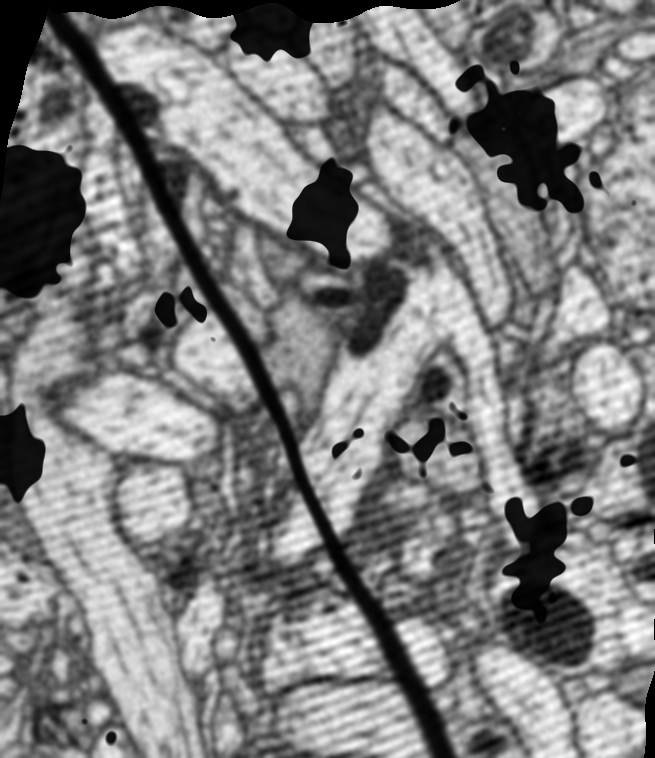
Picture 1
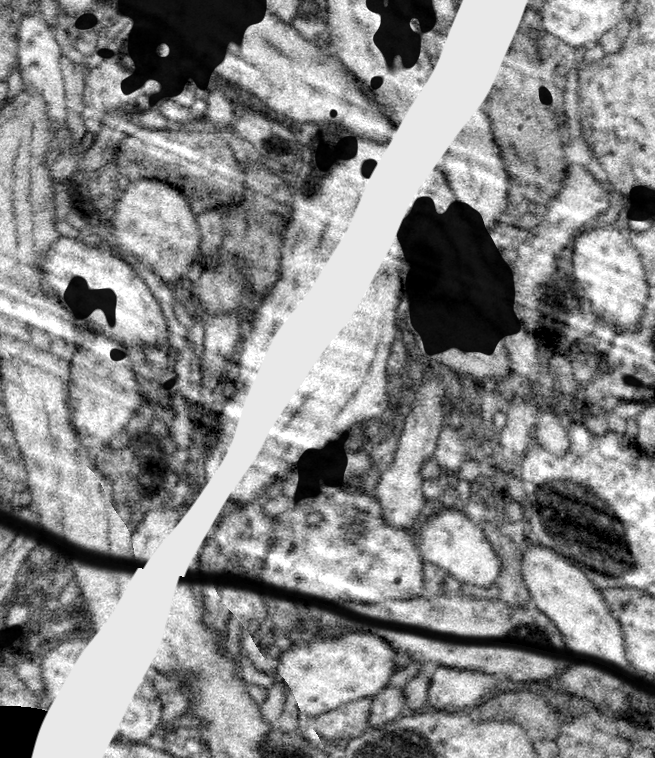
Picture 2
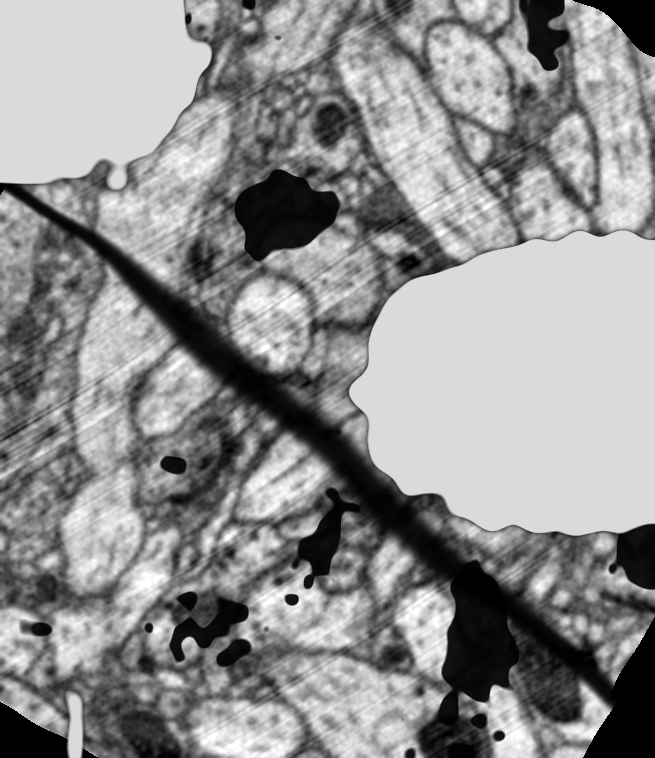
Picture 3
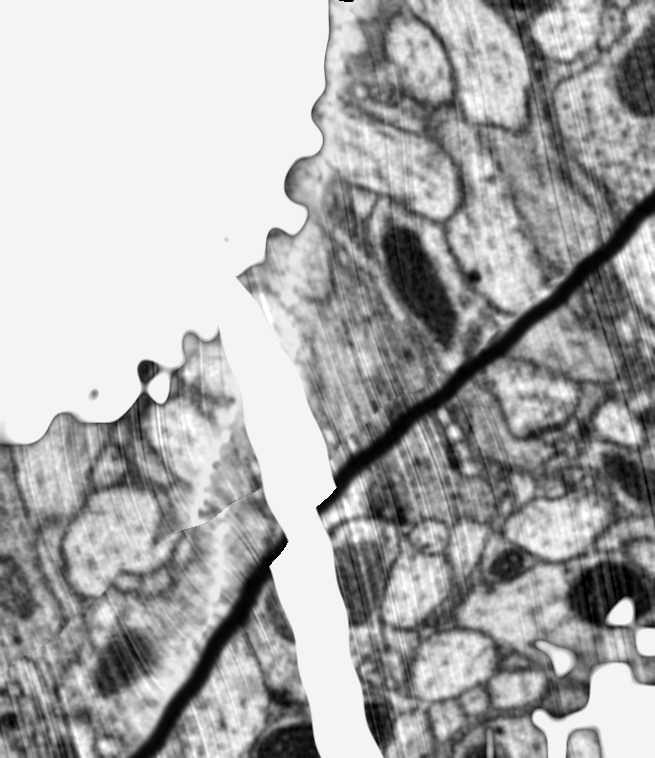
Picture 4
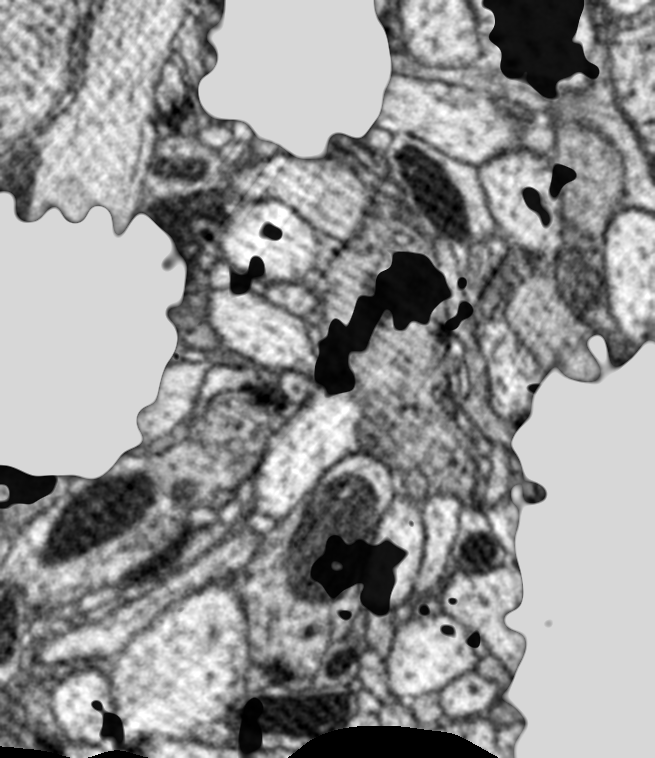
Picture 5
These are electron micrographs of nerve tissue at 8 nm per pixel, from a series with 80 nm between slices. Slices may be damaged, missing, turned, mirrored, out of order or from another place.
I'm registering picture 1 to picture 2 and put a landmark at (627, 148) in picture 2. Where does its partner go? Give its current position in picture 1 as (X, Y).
(627, 256)

